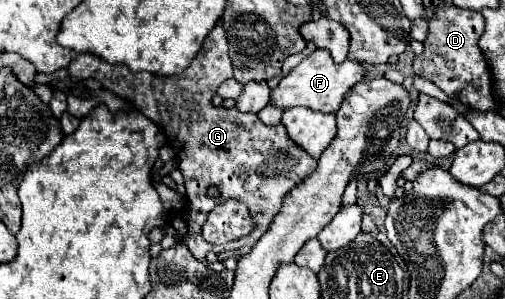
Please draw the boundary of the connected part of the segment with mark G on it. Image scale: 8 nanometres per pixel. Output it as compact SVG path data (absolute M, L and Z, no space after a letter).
M221 23L211 29L211 35L207 35L203 41L201 51L181 75L163 77L147 71L133 73L127 65L111 65L91 53L75 55L67 71L77 79L99 79L105 89L121 99L133 101L135 107L159 127L165 123L167 131L179 131L173 133L169 141L179 155L179 169L185 177L187 199L193 199L193 205L189 205L185 211L173 213L169 221L177 229L177 243L185 243L195 257L203 257L207 251L213 251L213 245L203 245L197 241L199 227L205 223L207 213L211 211L213 199L207 197L209 185L219 187L221 199L243 201L255 217L257 233L263 235L269 229L273 215L279 213L283 195L309 177L317 167L317 161L289 139L283 123L265 125L253 113L213 107L211 99L217 95L219 85L233 77L229 43Z

